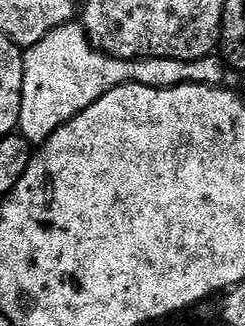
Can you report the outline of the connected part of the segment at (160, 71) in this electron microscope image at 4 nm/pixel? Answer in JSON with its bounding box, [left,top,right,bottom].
[17,22,226,145]

